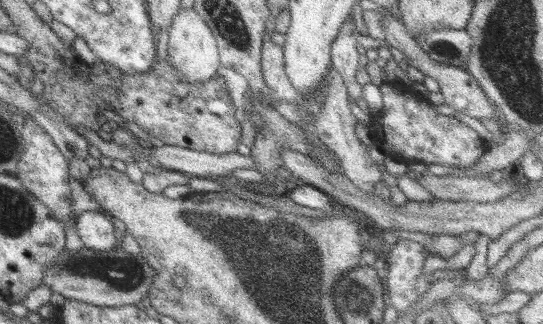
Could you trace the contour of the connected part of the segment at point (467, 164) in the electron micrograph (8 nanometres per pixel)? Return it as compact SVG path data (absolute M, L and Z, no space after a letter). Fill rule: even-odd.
M384 82L378 86L381 92L382 108L370 121L372 143L385 156L392 153L404 160L417 160L425 165L440 164L454 168L470 168L485 153L488 146L478 135L450 115L442 115L426 101L414 98L410 90L398 90Z

